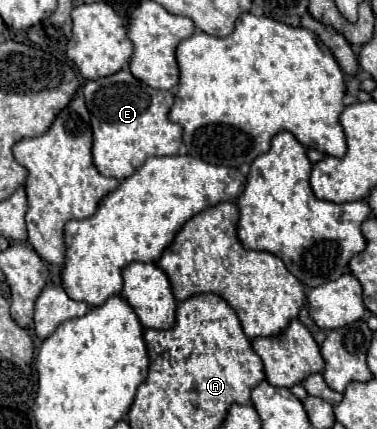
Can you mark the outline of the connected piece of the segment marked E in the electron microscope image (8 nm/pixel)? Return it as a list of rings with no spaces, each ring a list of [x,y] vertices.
[[[120,70],[108,78],[90,80],[84,84],[82,94],[90,110],[90,124],[94,130],[94,164],[100,174],[124,180],[132,176],[138,166],[150,156],[174,156],[182,146],[182,126],[168,120],[168,112],[174,104],[170,90],[156,90],[142,80],[134,78],[128,70]]]

